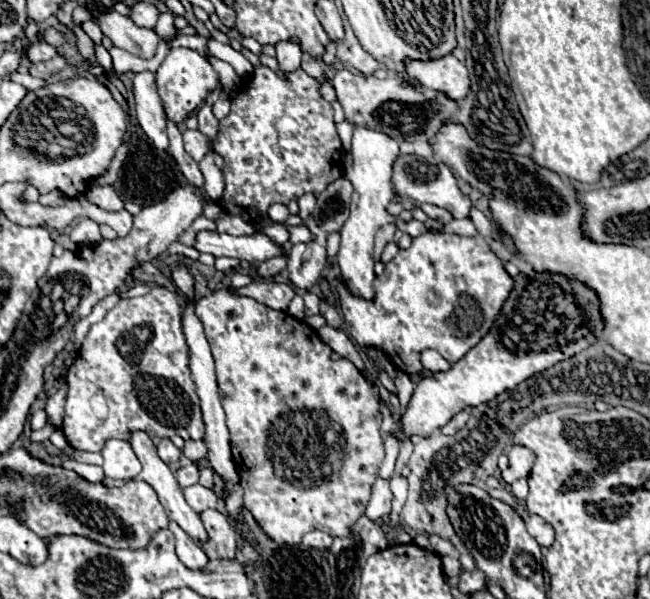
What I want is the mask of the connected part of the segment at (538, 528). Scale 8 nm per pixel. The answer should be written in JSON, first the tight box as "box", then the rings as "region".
{"box":[526,516,554,546],"region":[[[528,516],[526,528],[540,546],[550,546],[554,542],[554,528],[548,522],[544,522],[540,516]]]}

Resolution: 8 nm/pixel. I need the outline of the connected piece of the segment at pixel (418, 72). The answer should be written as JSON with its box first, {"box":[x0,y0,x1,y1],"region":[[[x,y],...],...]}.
{"box":[406,54,470,100],"region":[[[452,54],[440,60],[408,60],[406,74],[422,86],[444,92],[448,98],[462,100],[470,90],[470,78],[464,64]]]}

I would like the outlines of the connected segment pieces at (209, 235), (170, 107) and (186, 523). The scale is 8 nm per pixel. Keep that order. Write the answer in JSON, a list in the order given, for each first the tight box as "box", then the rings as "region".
[{"box":[194,230,284,264],"region":[[[202,230],[196,234],[194,248],[212,256],[232,256],[238,260],[248,260],[250,264],[258,264],[284,254],[284,250],[270,242],[270,238],[262,232],[256,232],[254,236],[228,236]]]},{"box":[156,48,218,124],"region":[[[172,48],[156,72],[156,84],[158,84],[158,94],[164,102],[168,120],[172,120],[174,124],[180,124],[218,86],[218,74],[210,66],[210,62],[202,58],[198,52],[188,48]]]},{"box":[130,432,208,542],"region":[[[134,432],[134,434],[130,436],[130,440],[132,440],[132,448],[134,448],[138,460],[140,460],[142,466],[144,466],[142,472],[140,472],[136,478],[148,482],[148,484],[156,490],[156,494],[158,494],[162,506],[166,508],[168,518],[174,520],[174,522],[176,522],[176,524],[178,524],[178,526],[180,526],[190,538],[200,540],[200,542],[208,540],[208,532],[204,532],[204,524],[202,524],[202,520],[200,520],[200,514],[198,514],[196,510],[192,510],[192,508],[188,506],[188,502],[184,500],[184,494],[182,494],[180,484],[176,482],[176,478],[174,478],[172,470],[168,468],[168,464],[164,464],[164,462],[160,460],[160,456],[158,456],[158,452],[156,452],[156,446],[154,446],[152,440],[148,438],[148,434],[146,434],[146,432]]]}]

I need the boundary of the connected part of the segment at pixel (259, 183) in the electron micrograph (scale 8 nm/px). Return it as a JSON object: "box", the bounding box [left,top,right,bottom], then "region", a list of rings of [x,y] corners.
{"box":[214,66,342,222],"region":[[[256,66],[254,74],[244,84],[240,92],[232,98],[232,108],[226,118],[218,122],[218,134],[214,138],[214,152],[224,158],[224,192],[218,198],[218,204],[232,214],[240,216],[246,222],[254,222],[258,218],[268,216],[268,208],[272,204],[286,204],[292,198],[300,198],[304,194],[320,196],[332,180],[342,176],[342,142],[336,132],[334,108],[320,94],[322,82],[308,76],[304,70],[286,72],[280,78],[266,66]]]}

